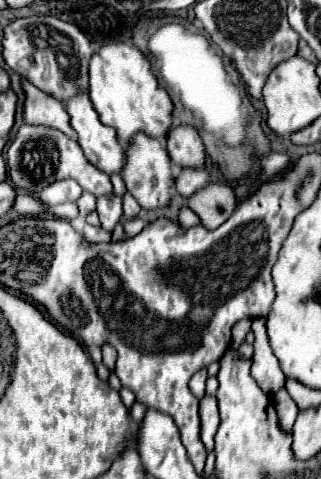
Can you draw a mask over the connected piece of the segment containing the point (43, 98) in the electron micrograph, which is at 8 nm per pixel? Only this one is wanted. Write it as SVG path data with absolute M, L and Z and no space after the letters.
M21 79L21 87L25 93L25 103L23 103L23 121L25 123L47 125L47 127L67 133L69 137L75 135L75 131L69 125L69 115L59 99L55 99L53 95L47 95L45 91L35 87L27 79Z

